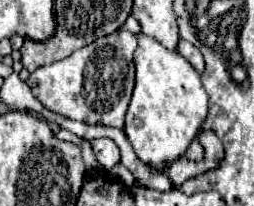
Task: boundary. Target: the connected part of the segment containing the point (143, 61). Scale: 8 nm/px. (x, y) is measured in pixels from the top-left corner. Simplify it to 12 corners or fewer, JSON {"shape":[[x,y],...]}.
{"shape":[[139,33],[125,135],[165,173],[207,115],[199,73]]}

